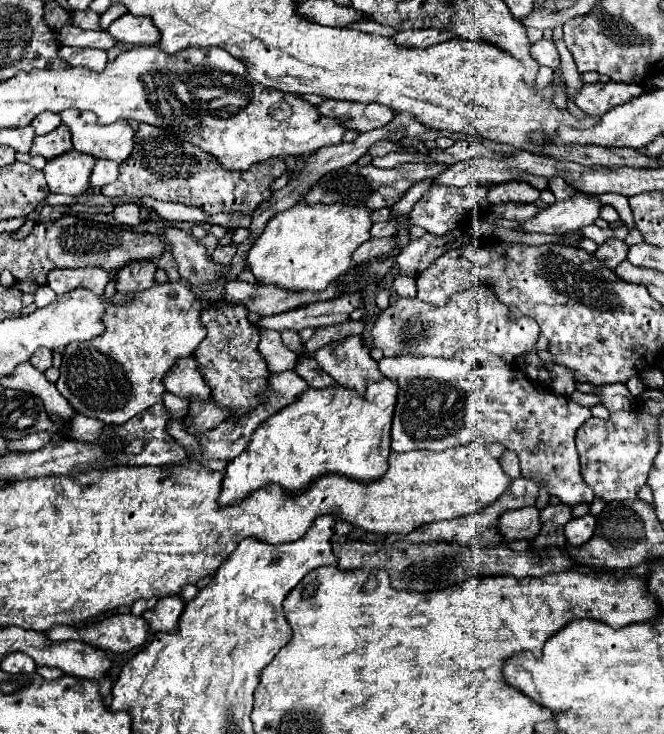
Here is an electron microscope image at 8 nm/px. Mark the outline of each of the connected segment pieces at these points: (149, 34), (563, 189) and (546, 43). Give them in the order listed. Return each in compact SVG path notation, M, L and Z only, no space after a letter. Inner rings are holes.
M125 14L125 16L117 18L117 20L109 26L109 34L111 34L117 42L135 44L135 46L157 44L159 38L161 38L161 34L159 34L159 30L153 26L151 18L147 18L147 16L133 16L133 14Z
M551 178L551 180L549 180L549 190L555 194L557 200L573 198L573 194L575 194L575 190L573 190L563 178Z
M539 40L531 46L531 56L541 64L541 66L549 66L553 70L559 68L559 52L553 44L553 40Z

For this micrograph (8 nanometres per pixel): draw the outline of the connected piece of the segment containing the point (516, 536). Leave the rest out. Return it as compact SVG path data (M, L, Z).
M535 506L519 508L505 512L501 516L501 536L511 542L511 540L533 540L541 532L541 520L539 520L539 510Z

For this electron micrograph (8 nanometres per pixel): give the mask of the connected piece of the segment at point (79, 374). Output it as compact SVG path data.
M181 282L153 284L149 290L135 292L129 302L105 310L105 332L101 336L65 348L57 390L79 414L99 418L105 424L125 424L161 400L165 392L163 376L177 358L191 356L205 338L199 314L201 300Z

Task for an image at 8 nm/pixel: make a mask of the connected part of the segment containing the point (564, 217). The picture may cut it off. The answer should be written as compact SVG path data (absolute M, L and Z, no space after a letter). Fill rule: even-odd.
M577 192L573 200L555 202L521 224L523 232L543 232L543 234L563 234L581 230L597 220L601 204L583 192Z

